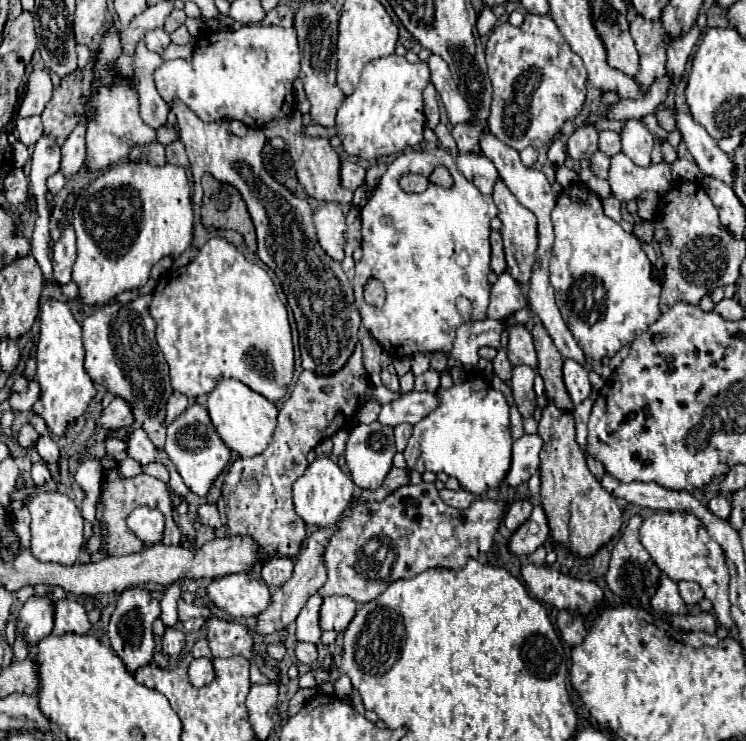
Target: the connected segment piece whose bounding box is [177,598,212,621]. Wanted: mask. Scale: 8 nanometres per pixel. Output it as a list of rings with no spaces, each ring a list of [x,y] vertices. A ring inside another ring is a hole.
[[[181,598],[178,600],[177,608],[180,621],[185,621],[188,618],[197,618],[197,617],[202,617],[206,620],[212,618],[212,614],[209,608],[188,604]]]

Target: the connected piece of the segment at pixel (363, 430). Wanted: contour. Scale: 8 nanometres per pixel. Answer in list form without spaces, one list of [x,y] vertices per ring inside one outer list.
[[[371,422],[371,424],[357,424],[351,430],[351,434],[347,438],[345,460],[347,460],[347,468],[351,472],[351,478],[359,488],[377,490],[393,466],[393,456],[395,456],[395,440],[393,440],[391,426]]]

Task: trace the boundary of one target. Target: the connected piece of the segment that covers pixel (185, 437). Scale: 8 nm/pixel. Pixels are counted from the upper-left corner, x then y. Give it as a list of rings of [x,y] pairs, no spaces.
[[[191,404],[181,416],[177,416],[167,426],[167,442],[165,452],[169,454],[171,462],[179,470],[183,482],[189,486],[189,490],[197,496],[207,496],[213,480],[221,474],[225,464],[231,458],[231,450],[223,444],[223,440],[217,436],[215,426],[211,424],[211,418],[207,410],[201,404]]]

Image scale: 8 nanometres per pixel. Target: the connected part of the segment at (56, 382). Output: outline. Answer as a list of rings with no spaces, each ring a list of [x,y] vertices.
[[[47,300],[41,306],[41,332],[37,342],[37,380],[41,384],[43,396],[33,404],[33,410],[45,420],[47,428],[63,436],[69,422],[81,416],[91,398],[95,396],[93,380],[87,376],[83,368],[83,340],[81,340],[81,326],[75,322],[69,306],[59,300]]]

